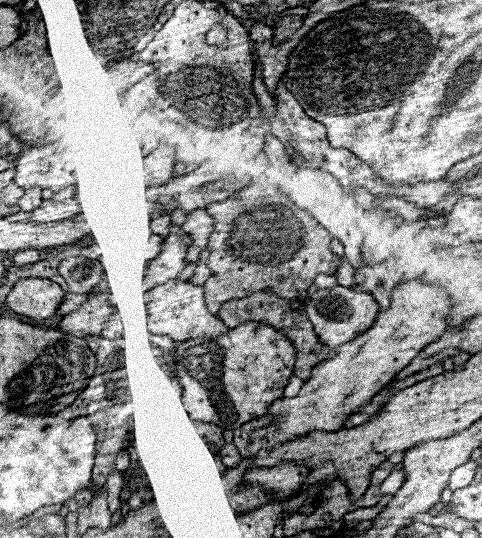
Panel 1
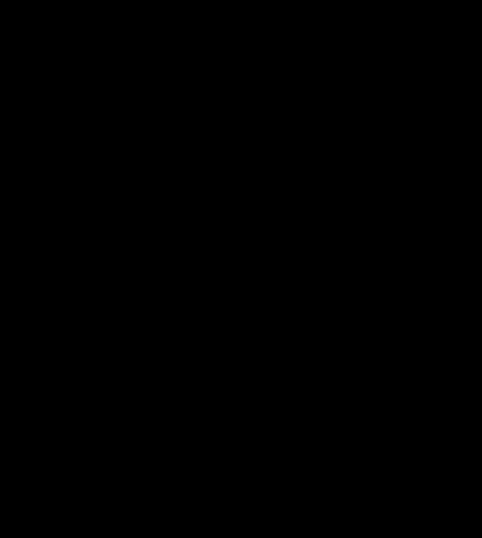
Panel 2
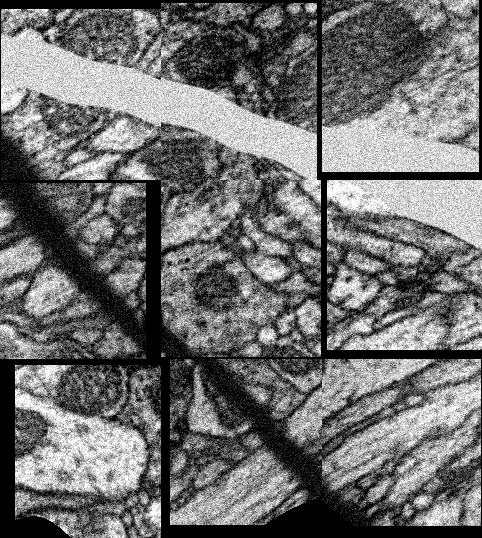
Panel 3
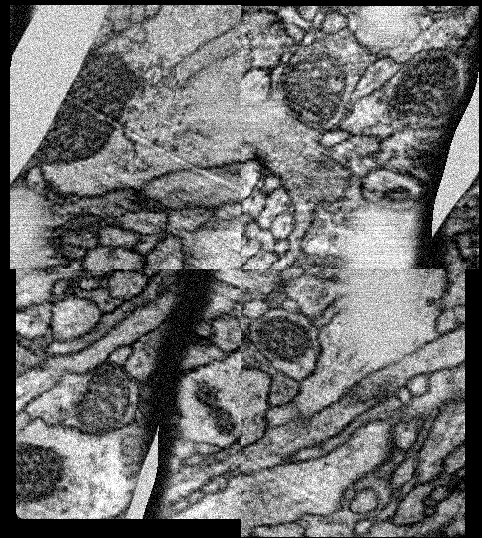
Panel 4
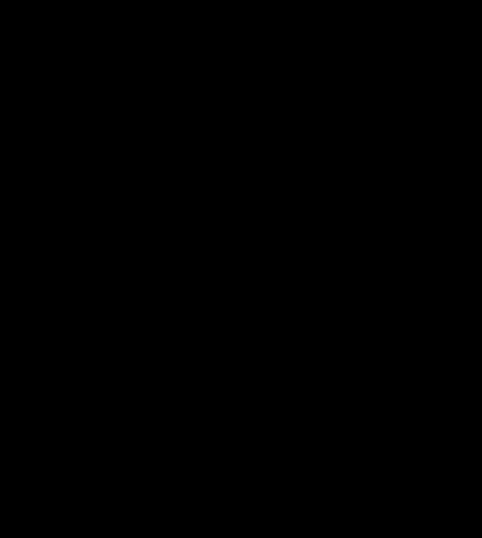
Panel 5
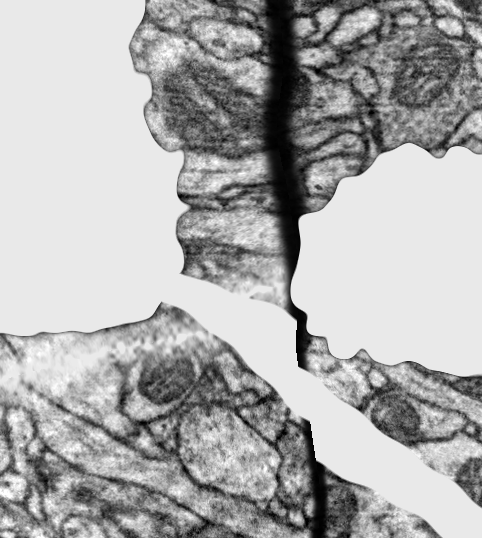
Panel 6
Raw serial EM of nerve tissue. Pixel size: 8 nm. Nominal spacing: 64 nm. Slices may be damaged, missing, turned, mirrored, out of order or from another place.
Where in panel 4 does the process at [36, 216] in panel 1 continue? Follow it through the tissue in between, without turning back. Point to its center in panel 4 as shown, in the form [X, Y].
[330, 236]

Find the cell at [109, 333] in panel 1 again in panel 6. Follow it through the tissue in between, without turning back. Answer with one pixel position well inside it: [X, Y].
[341, 379]

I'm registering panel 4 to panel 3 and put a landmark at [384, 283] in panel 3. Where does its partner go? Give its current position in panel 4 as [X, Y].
[137, 255]

